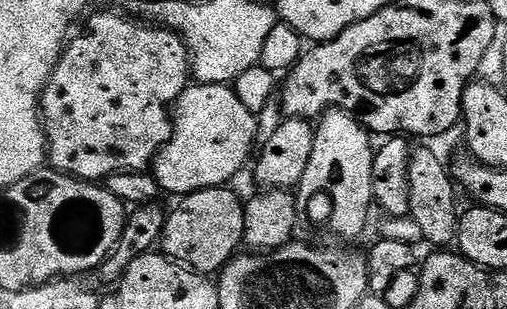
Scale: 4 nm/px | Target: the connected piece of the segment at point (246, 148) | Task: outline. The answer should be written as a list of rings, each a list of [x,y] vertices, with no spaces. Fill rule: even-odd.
[[[191,84],[176,103],[171,138],[156,154],[153,173],[159,182],[160,191],[167,193],[168,190],[178,196],[223,188],[246,164],[247,157],[249,162],[256,146],[256,115],[242,103],[230,85]]]

